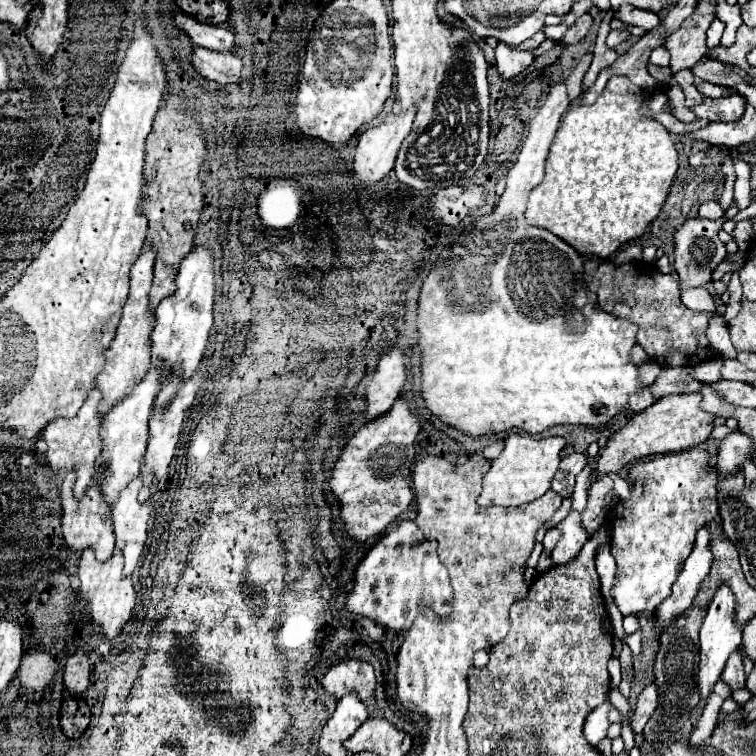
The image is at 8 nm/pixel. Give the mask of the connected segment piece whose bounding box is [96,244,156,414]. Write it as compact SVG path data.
M148 244L142 248L142 254L138 256L138 260L134 262L134 266L130 270L130 294L122 308L116 336L114 336L110 348L106 350L104 372L100 372L96 378L96 388L102 388L102 396L104 396L102 414L106 414L122 396L126 396L126 392L130 392L130 388L134 388L134 384L138 384L138 380L142 380L142 374L146 374L146 368L150 368L150 358L152 358L150 332L154 330L156 316L150 314L148 294L150 294L150 286L152 286L154 258L156 258L156 248L154 246L150 248L150 244Z

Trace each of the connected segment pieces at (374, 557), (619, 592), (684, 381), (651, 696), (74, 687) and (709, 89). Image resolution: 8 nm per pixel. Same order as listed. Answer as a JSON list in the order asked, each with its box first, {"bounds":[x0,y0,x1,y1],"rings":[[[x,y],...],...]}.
[{"bounds":[346,520,452,632],"rings":[[[404,520],[396,530],[384,534],[368,550],[356,570],[354,582],[354,590],[346,602],[348,610],[368,616],[384,628],[392,628],[394,632],[410,628],[420,602],[430,602],[442,616],[450,612],[452,588],[448,572],[438,560],[436,544],[426,540],[422,530],[412,520]]]},{"bounds":[608,448,718,616],"rings":[[[688,448],[676,454],[634,462],[628,468],[624,480],[632,490],[630,500],[620,500],[608,514],[608,524],[612,530],[610,548],[618,564],[612,598],[624,616],[652,612],[658,604],[662,604],[662,600],[666,600],[666,596],[670,596],[670,588],[682,570],[682,560],[686,560],[686,556],[692,552],[696,530],[718,516],[718,476],[714,474],[714,464],[710,458],[712,456],[702,448]]]},{"bounds":[650,366,700,400],"rings":[[[664,366],[662,372],[658,374],[656,382],[650,386],[652,394],[656,400],[660,400],[666,394],[688,394],[688,392],[698,392],[700,382],[692,378],[690,368],[684,366]]]},{"bounds":[632,682,658,732],"rings":[[[652,682],[638,696],[636,710],[634,710],[634,716],[632,716],[632,730],[634,732],[642,732],[642,728],[646,726],[646,722],[654,714],[656,706],[658,706],[658,686]]]},{"bounds":[64,650,90,694],"rings":[[[78,650],[76,654],[72,654],[66,662],[66,670],[64,670],[64,688],[70,694],[84,694],[88,684],[90,684],[90,664],[88,664],[88,652]]]},{"bounds":[694,77,731,99],"rings":[[[694,77],[694,83],[701,93],[710,98],[715,99],[723,96],[729,96],[731,94],[730,87],[711,84],[698,77]]]}]

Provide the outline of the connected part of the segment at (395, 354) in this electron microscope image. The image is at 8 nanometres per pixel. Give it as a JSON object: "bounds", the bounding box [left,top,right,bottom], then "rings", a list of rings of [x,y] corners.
{"bounds":[366,348,406,420],"rings":[[[394,348],[378,360],[376,374],[366,388],[366,398],[368,398],[366,418],[368,420],[388,412],[394,400],[400,396],[402,386],[406,382],[406,360],[404,358],[406,358],[404,350]]]}

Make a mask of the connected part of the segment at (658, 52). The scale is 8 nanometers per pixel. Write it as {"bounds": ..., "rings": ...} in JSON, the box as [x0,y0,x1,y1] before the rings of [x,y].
{"bounds":[649,46,669,67],"rings":[[[659,46],[652,51],[649,61],[660,67],[667,67],[669,66],[667,53],[669,52],[664,46]]]}

